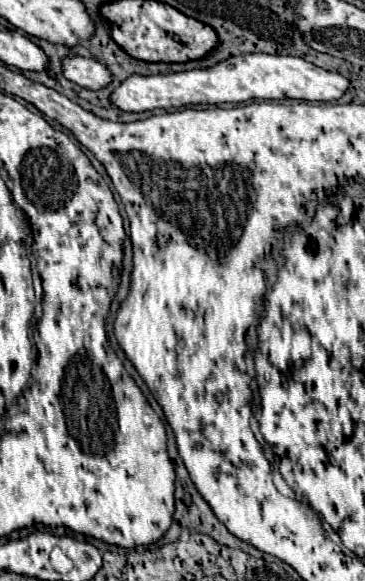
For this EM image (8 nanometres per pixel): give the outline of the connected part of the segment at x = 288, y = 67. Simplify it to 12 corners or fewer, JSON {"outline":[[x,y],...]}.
{"outline":[[237,55],[209,69],[133,75],[121,111],[337,101],[349,79],[301,57]]}

